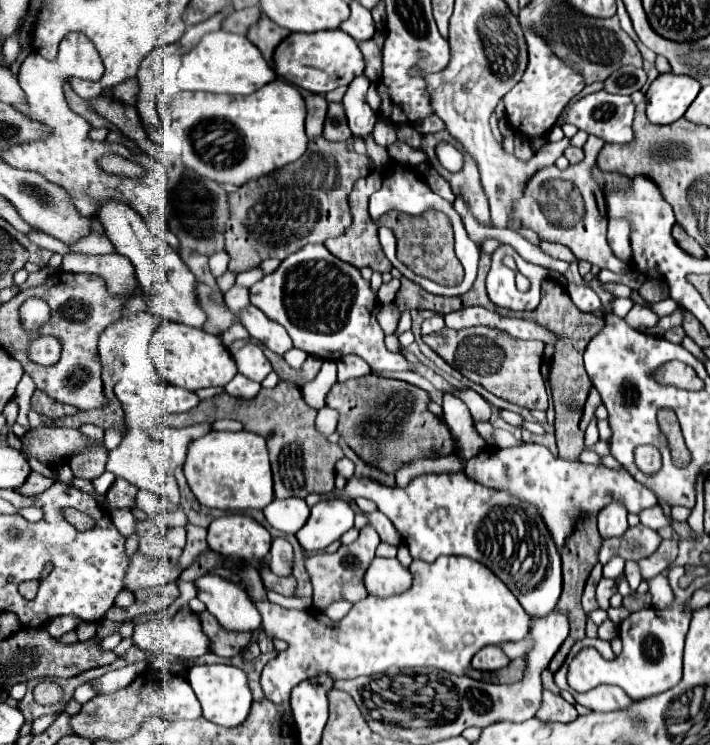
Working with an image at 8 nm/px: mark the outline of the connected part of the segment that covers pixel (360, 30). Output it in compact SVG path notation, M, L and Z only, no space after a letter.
M350 1L350 11L352 11L352 15L340 25L340 29L346 31L356 41L364 41L364 39L372 37L374 35L374 21L372 21L370 11L364 9L356 1Z

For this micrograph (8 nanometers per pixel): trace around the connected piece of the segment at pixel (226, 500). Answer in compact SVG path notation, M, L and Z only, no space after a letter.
M210 431L206 437L200 437L188 445L186 461L184 461L186 481L196 495L196 499L206 507L226 509L226 511L242 511L242 509L264 509L272 499L272 471L268 461L268 449L264 437L250 431Z

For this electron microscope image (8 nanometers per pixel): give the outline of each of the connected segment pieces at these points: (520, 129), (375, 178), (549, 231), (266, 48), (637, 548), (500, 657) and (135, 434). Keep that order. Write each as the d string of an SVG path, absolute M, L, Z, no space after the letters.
M524 29L526 41L528 41L528 53L530 53L530 63L528 69L520 81L510 93L504 97L504 107L506 107L506 117L508 125L516 129L518 135L534 139L534 137L544 137L556 123L558 115L562 109L584 89L584 79L580 75L566 67L564 61L552 57L552 51L544 43L542 37L538 37L534 31Z
M372 171L368 177L356 181L352 193L348 195L350 213L352 213L352 225L350 225L340 237L324 241L324 245L328 247L328 251L330 251L334 257L338 257L338 259L342 259L342 261L346 261L346 263L350 263L350 265L356 265L358 269L368 265L368 267L372 267L374 271L388 273L388 271L392 269L392 265L390 265L390 261L384 257L384 251L382 251L382 247L380 247L380 241L378 241L378 223L372 221L370 215L368 215L368 197L370 197L374 191L378 191L380 185L382 185L382 173L380 173L380 171Z
M588 135L584 143L586 159L578 165L570 165L560 171L556 165L538 169L524 185L524 195L512 203L510 219L518 219L522 227L538 233L540 241L562 243L566 245L578 259L584 259L600 269L610 269L614 273L624 273L626 263L616 259L610 251L607 241L607 207L603 189L596 185L590 175L592 165L596 163L596 155L600 153L604 141L594 135Z
M262 13L260 21L248 31L246 37L262 51L262 55L266 57L266 61L268 61L270 65L274 65L272 53L274 53L274 49L280 45L280 41L282 41L284 37L288 37L288 35L290 35L288 29L278 27L274 21L270 21L270 19Z
M636 525L636 527L630 527L624 533L624 537L606 539L600 547L598 559L600 559L600 563L606 563L618 555L624 559L640 561L640 559L650 557L658 549L660 541L662 541L662 537L654 529L644 527L644 525Z
M490 645L490 647L480 649L474 655L474 659L472 659L472 667L474 669L480 669L480 671L498 671L498 669L506 667L508 663L510 663L510 659L496 645Z
M130 429L128 435L122 439L122 443L108 453L108 463L106 463L106 471L116 473L118 477L130 481L132 485L136 485L138 489L148 489L168 501L176 501L180 499L178 493L178 485L170 467L170 449L168 445L164 445L162 441L152 441L148 437L146 431L142 429Z

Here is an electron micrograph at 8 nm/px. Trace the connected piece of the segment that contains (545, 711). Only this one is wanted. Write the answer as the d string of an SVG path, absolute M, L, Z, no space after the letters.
M544 691L542 707L538 709L536 717L542 719L542 721L562 721L562 723L568 723L568 721L574 721L578 717L578 711L574 709L574 705L564 701L560 695Z

